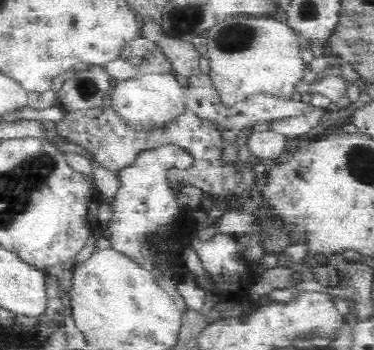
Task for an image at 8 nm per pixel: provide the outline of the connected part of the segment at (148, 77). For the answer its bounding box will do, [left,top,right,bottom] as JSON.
[109,73,187,125]

